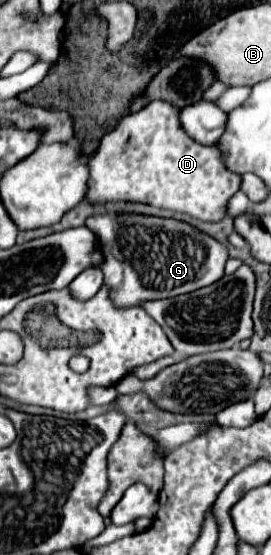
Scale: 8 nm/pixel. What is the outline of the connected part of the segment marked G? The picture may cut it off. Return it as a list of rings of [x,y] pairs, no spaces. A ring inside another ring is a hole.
[[[105,214],[89,218],[87,228],[99,238],[105,256],[101,270],[117,306],[139,306],[145,300],[173,298],[209,286],[223,276],[227,248],[185,222]]]

